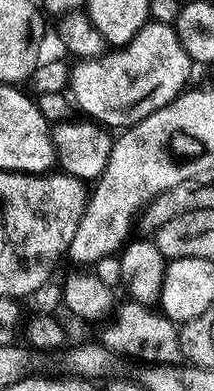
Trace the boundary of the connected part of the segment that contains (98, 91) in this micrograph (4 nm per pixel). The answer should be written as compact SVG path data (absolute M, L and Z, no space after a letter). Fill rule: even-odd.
M151 21L123 47L75 64L68 71L68 91L77 110L79 107L86 114L83 116L107 129L125 129L135 127L144 117L182 94L189 84L186 82L190 79L192 60L171 24Z

